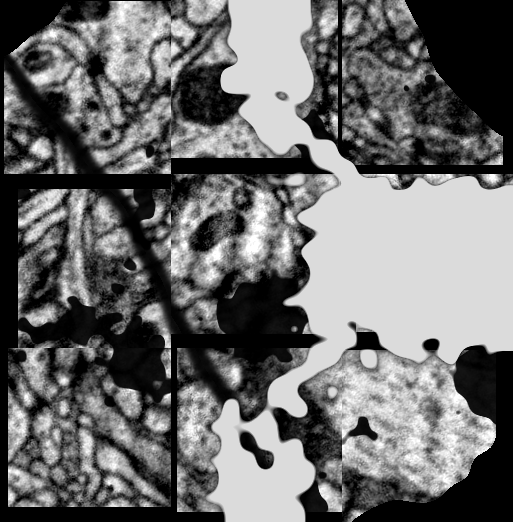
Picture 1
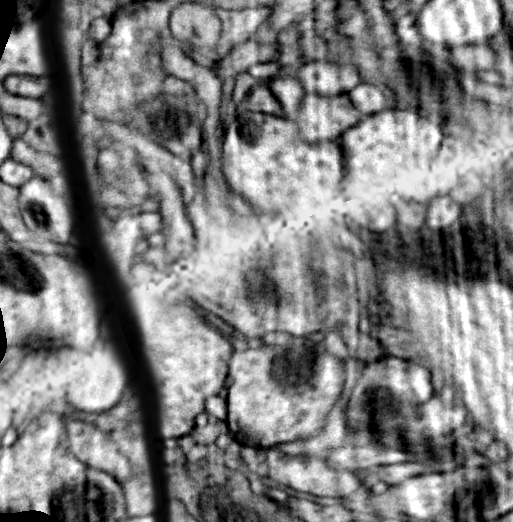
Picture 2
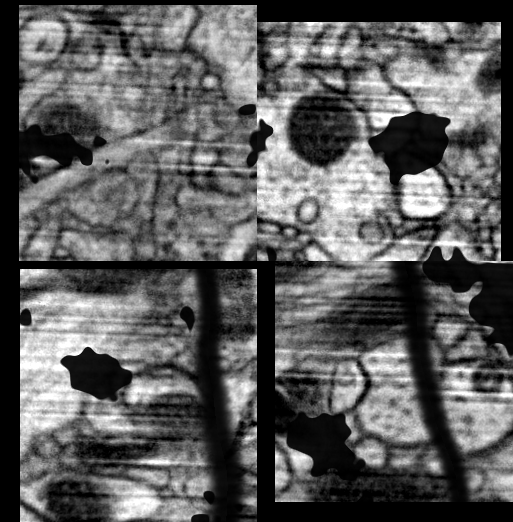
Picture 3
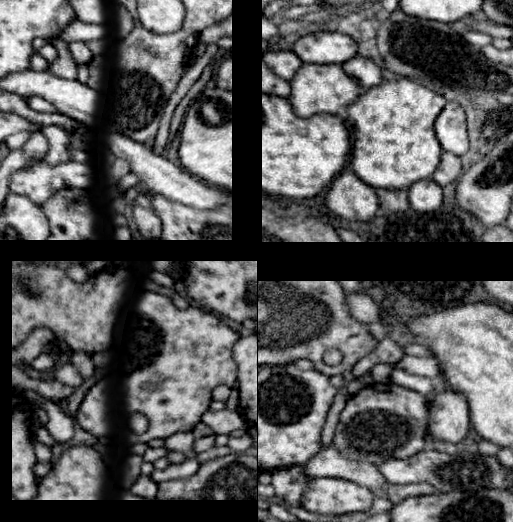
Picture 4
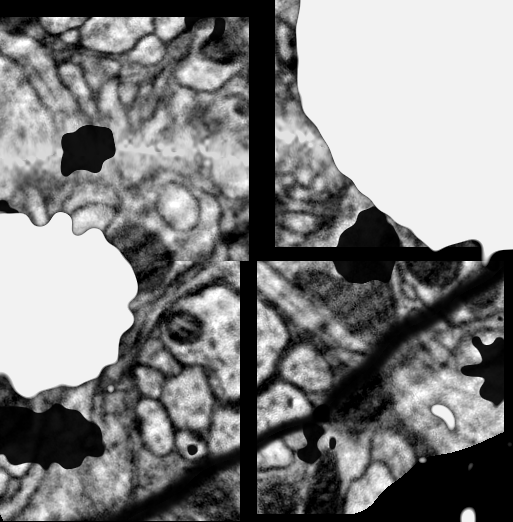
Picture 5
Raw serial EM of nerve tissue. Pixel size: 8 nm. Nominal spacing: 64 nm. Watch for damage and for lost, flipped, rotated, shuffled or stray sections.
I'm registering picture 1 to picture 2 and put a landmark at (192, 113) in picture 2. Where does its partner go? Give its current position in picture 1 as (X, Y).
(103, 297)

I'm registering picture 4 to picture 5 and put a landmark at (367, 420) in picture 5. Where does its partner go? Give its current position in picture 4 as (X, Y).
(467, 237)

